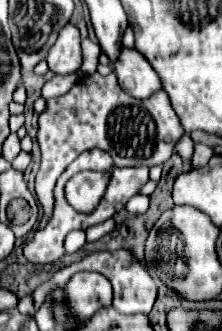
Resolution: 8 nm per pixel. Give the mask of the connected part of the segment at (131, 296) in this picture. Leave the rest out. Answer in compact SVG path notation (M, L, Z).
M130 250L95 252L85 256L79 261L62 267L50 281L41 284L32 293L35 310L39 310L43 302L45 302L51 294L63 290L69 279L76 272L95 271L102 272L102 274L110 280L110 284L112 284L112 288L114 288L114 302L112 302L112 304L114 304L114 308L116 308L118 312L122 312L122 314L150 314L150 310L152 310L152 306L154 306L154 300L156 300L156 294L158 294L158 286L156 286L156 282L152 280L152 276L148 274L146 266L140 264L136 258L134 260L134 258Z

